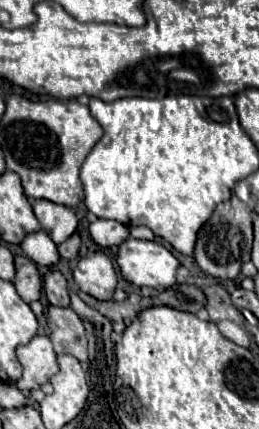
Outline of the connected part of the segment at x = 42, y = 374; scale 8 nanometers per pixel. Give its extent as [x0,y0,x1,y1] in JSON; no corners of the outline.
[17,336,59,392]

